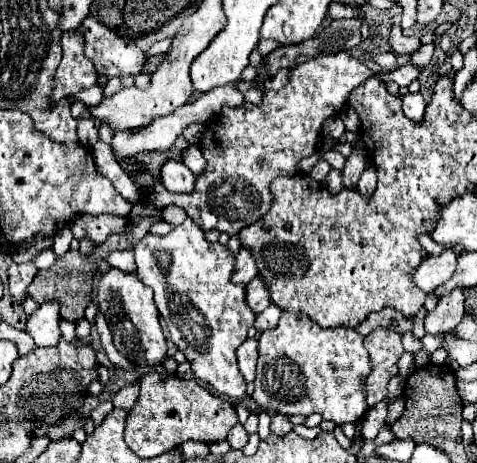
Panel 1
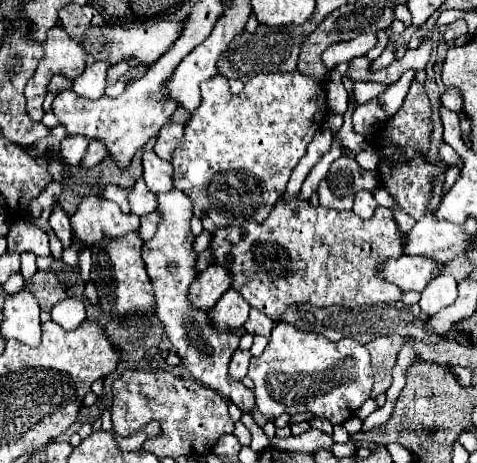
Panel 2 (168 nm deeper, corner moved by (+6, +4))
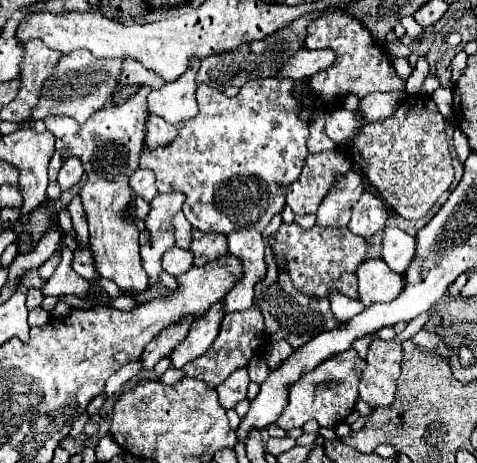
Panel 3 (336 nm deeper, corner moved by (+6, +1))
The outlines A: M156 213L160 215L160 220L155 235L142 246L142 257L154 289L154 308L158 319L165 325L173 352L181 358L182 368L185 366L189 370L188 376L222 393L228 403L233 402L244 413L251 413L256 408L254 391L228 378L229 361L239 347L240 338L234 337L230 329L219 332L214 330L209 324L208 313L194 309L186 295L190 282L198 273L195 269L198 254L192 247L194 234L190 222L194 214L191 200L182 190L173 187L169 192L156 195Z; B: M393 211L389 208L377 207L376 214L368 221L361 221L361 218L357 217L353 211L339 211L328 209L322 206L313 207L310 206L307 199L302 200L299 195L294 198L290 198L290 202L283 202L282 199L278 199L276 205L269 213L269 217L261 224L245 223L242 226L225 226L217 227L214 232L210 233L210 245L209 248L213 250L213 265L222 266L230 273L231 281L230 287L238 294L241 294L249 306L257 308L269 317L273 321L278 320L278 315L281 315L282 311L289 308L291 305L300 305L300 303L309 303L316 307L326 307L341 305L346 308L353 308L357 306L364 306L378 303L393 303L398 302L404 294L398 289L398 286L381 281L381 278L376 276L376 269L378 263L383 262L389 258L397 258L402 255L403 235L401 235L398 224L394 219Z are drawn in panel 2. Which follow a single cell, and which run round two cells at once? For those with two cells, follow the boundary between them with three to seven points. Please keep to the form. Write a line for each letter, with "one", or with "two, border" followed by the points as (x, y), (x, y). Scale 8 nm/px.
A: one
B: one

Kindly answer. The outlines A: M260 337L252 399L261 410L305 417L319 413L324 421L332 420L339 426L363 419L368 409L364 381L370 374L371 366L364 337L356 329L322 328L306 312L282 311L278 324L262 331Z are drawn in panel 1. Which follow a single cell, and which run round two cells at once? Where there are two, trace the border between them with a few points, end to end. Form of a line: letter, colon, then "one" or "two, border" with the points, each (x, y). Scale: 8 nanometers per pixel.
A: one

